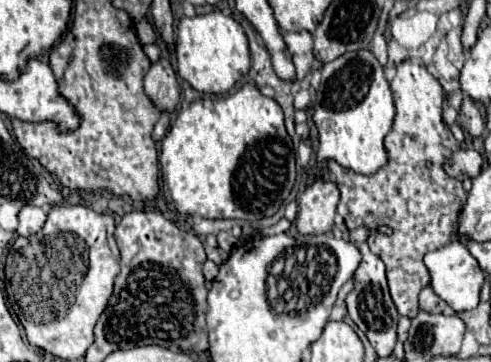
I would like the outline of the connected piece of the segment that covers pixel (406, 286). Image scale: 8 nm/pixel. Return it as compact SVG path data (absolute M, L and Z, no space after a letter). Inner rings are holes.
M403 60L397 66L397 74L395 67L385 65L385 77L391 81L391 92L397 108L393 128L385 136L385 150L389 158L387 164L371 176L355 174L337 162L327 162L327 166L341 192L337 212L343 216L347 230L365 226L371 232L367 238L369 248L379 254L387 266L389 290L399 314L415 318L419 312L417 296L421 288L429 284L423 256L455 238L455 218L457 210L463 206L465 190L459 182L459 192L453 190L453 194L449 194L447 184L441 184L443 178L451 178L443 170L443 162L447 162L447 158L459 150L457 140L441 116L441 78L437 80L425 70L425 66L413 60ZM427 162L431 162L431 168L427 168ZM379 226L389 226L393 234L387 236L379 232Z

